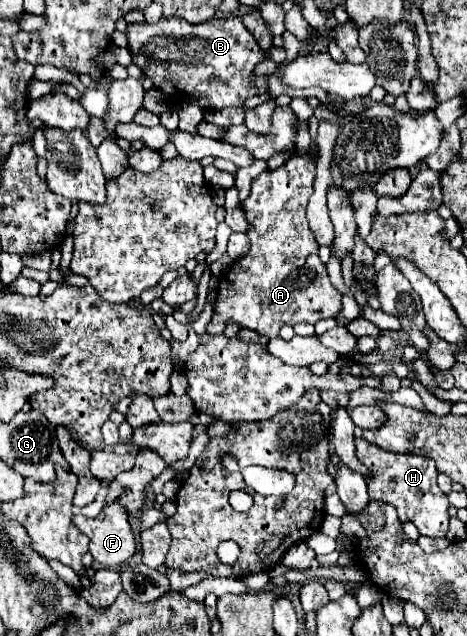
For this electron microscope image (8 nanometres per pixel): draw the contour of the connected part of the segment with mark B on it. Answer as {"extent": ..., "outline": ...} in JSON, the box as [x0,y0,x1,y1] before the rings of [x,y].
{"extent":[127,18,267,110],"outline":[[[161,18],[157,24],[131,24],[127,30],[133,62],[151,76],[155,88],[173,100],[189,100],[203,110],[241,108],[247,98],[267,92],[267,76],[253,78],[253,68],[265,56],[243,26],[241,18],[213,18],[203,24],[189,24],[183,18]]]}

